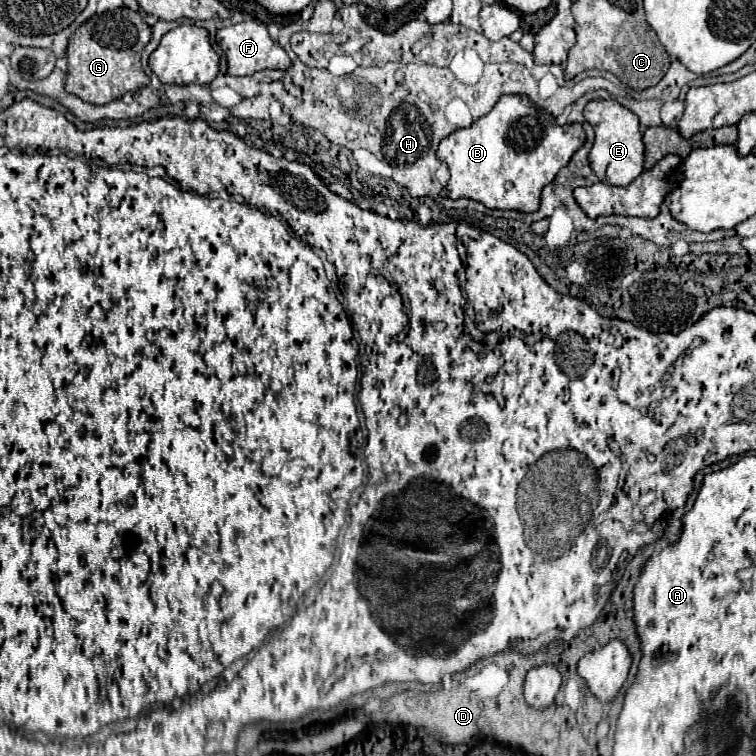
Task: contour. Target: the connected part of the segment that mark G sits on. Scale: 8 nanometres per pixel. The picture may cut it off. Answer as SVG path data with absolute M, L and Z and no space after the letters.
M131 8L95 14L69 38L65 90L89 104L109 104L127 92L135 94L149 84L149 76L141 68L141 50L149 40L149 24Z

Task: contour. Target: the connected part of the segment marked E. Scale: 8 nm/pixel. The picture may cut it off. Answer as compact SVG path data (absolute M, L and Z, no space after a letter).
M591 100L585 106L585 120L595 130L595 142L589 152L589 164L601 182L611 186L629 186L645 164L645 146L639 130L639 118L613 100Z

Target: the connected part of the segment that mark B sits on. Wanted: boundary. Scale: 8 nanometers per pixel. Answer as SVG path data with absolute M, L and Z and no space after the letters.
M501 96L495 108L475 120L469 128L459 128L441 140L437 148L437 158L449 166L451 178L441 190L440 196L457 200L471 198L487 208L499 210L519 210L519 212L537 212L539 196L543 186L555 180L557 172L569 164L569 158L585 144L585 130L581 124L559 126L551 114L529 102L525 96Z

